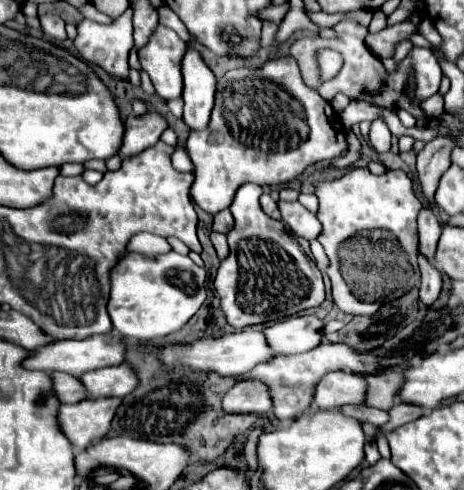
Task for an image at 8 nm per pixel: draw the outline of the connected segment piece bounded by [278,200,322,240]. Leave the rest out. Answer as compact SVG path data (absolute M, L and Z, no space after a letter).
M278 202L278 208L282 212L282 220L288 222L288 226L292 228L294 234L306 238L306 240L312 240L320 234L320 222L318 218L308 212L300 202Z

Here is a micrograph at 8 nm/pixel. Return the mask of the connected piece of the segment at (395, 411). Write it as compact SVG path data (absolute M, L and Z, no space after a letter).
M396 404L390 410L390 422L386 426L382 426L382 432L386 434L388 430L394 430L406 422L412 422L416 418L420 418L426 410L422 406L412 406L412 404Z

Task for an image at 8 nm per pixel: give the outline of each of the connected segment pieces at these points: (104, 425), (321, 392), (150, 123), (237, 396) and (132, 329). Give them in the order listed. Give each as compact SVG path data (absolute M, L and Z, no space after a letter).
M88 398L78 404L62 404L58 414L60 428L76 448L84 450L108 434L120 402L122 398Z
M330 372L316 386L314 404L320 410L332 410L346 404L364 404L364 376L352 372Z
M148 112L142 116L128 116L120 158L140 154L148 146L154 146L166 128L168 128L168 122L158 112Z
M242 378L222 400L226 412L266 412L272 408L268 386L258 378Z
M126 250L112 268L110 282L108 314L114 330L136 340L154 340L178 332L206 300L206 270L196 266L188 256L176 252L150 258Z

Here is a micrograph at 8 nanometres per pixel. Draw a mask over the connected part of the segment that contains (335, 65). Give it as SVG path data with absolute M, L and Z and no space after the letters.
M320 50L318 60L320 60L320 70L322 70L324 80L334 78L338 74L338 70L342 68L342 56L334 50Z

